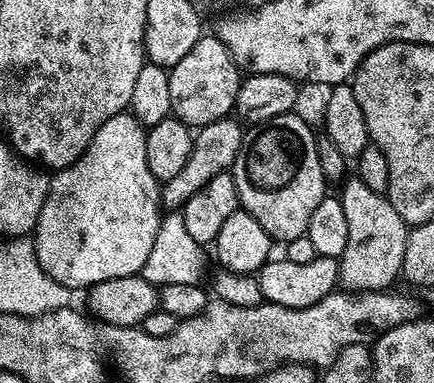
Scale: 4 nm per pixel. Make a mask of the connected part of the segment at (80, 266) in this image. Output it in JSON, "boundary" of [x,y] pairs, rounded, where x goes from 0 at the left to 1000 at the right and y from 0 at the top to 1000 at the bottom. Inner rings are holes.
{"boundary":[[[300,292],[251,303],[251,313],[214,345],[205,386],[187,397],[182,415],[145,444],[124,446],[94,564],[85,564],[76,629],[94,700],[122,721],[131,742],[182,762],[182,755],[221,747],[233,731],[320,715],[336,697],[371,577],[371,478],[343,449],[334,420],[336,363],[339,339]]]}

